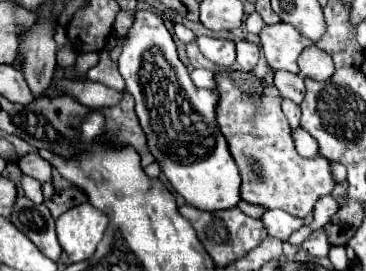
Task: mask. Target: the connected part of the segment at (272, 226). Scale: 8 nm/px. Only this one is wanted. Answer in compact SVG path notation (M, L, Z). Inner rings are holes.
M280 209L266 211L262 221L264 221L266 229L268 229L268 235L276 237L280 241L286 241L292 235L292 231L296 231L296 229L300 229L304 225L302 219L296 219L296 217L288 215L288 213L280 211Z

